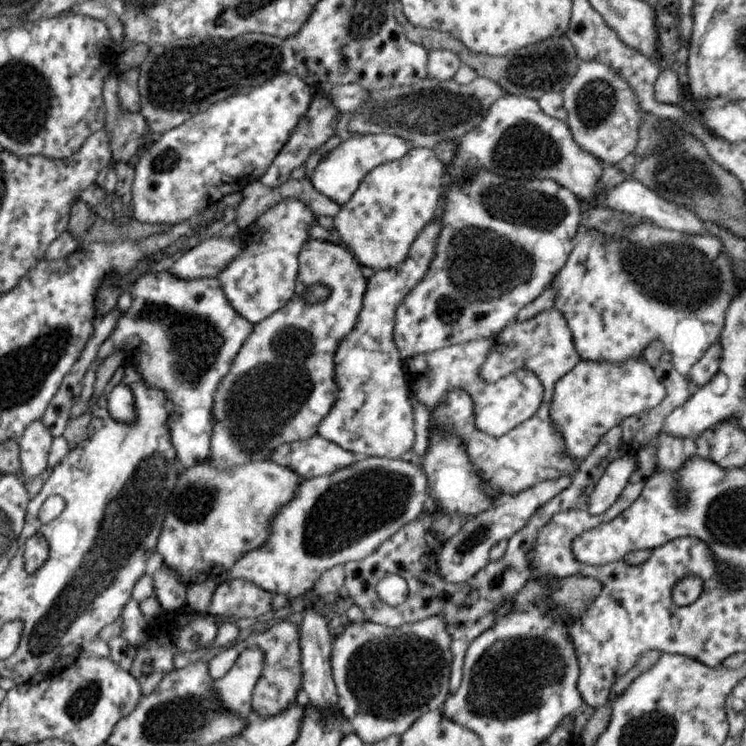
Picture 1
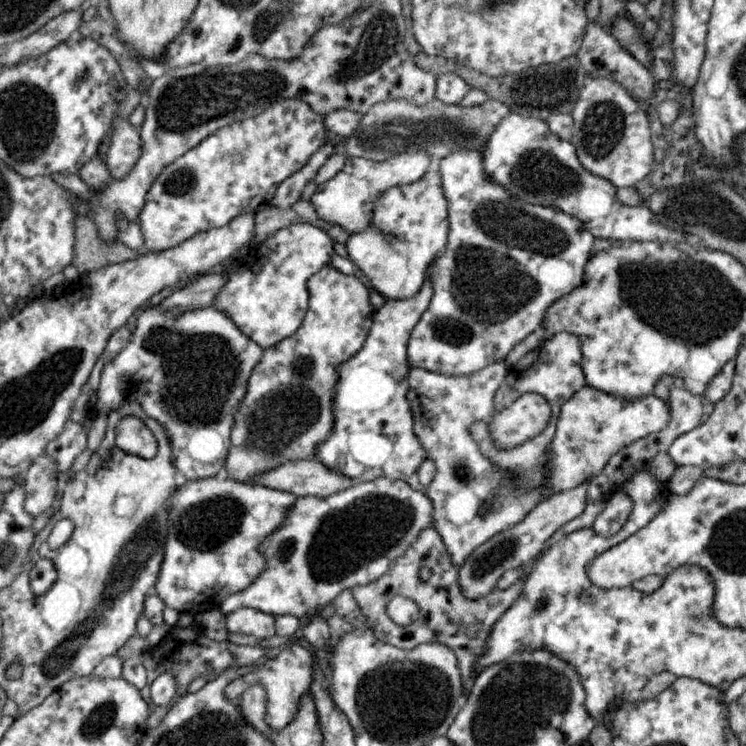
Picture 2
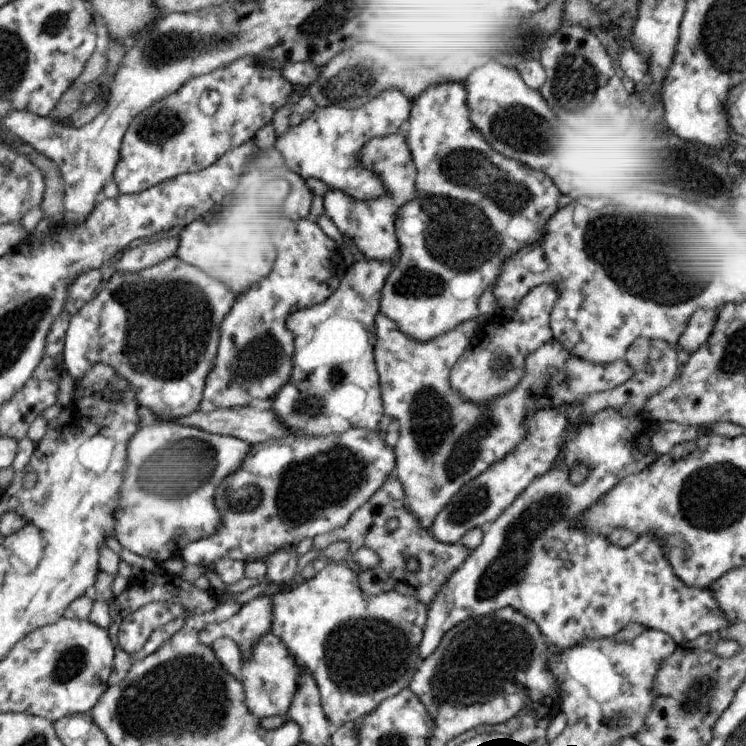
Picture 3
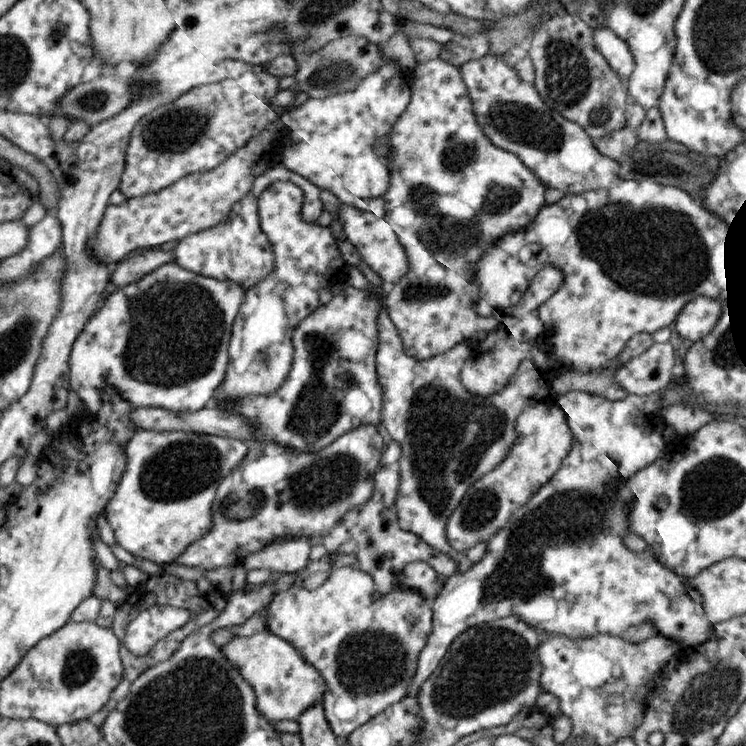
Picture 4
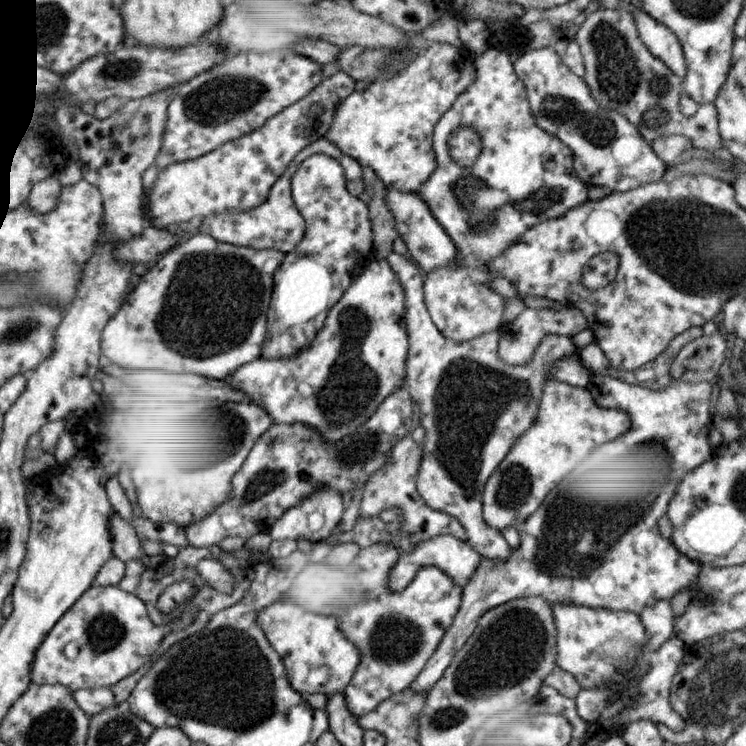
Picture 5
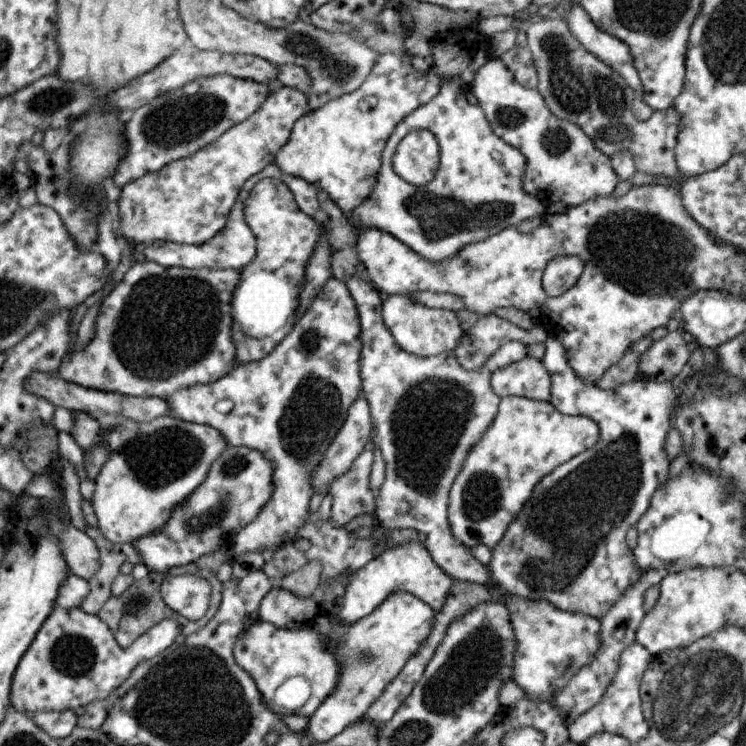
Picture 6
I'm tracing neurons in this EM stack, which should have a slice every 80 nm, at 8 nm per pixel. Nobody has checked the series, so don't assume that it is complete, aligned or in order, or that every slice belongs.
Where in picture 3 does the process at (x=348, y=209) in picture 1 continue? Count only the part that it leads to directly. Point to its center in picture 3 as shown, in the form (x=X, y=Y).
(x=369, y=226)

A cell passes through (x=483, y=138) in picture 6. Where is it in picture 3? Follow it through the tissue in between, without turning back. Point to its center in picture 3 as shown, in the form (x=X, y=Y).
(x=471, y=210)

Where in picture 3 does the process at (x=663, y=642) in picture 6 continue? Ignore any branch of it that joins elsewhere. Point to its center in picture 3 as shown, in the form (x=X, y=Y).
(x=745, y=594)

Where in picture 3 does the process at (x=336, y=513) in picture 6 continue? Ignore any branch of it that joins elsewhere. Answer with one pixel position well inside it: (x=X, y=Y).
(x=437, y=562)

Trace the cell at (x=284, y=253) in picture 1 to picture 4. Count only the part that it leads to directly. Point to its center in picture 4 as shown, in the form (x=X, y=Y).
(x=237, y=252)

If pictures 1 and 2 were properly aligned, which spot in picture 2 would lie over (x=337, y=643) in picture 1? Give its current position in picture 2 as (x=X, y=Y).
(x=347, y=668)

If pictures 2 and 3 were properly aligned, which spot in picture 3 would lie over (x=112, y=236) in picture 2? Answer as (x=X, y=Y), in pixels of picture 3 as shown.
(x=84, y=184)

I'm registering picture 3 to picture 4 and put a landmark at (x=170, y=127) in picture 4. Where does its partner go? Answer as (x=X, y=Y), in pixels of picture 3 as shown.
(x=164, y=120)

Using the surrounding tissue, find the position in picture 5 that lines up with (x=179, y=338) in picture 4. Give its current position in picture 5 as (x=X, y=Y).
(x=214, y=309)

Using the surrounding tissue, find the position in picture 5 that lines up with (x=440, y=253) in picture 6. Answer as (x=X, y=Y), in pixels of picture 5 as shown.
(x=483, y=238)

